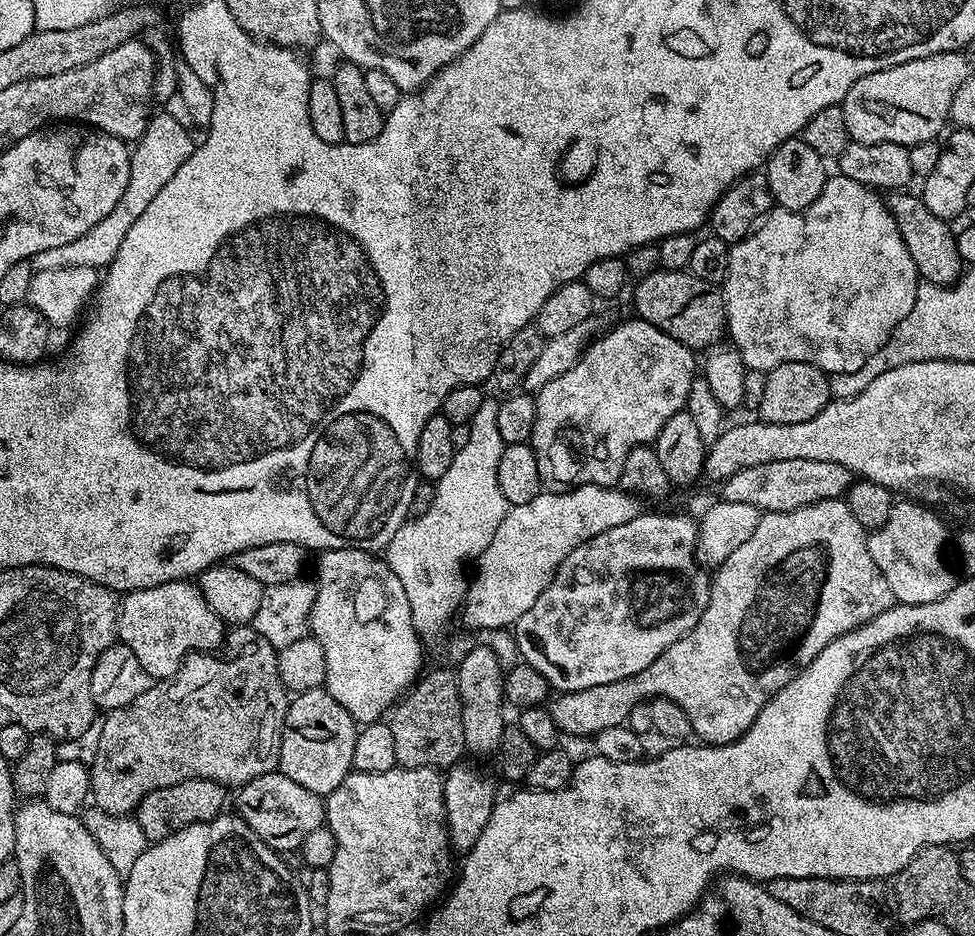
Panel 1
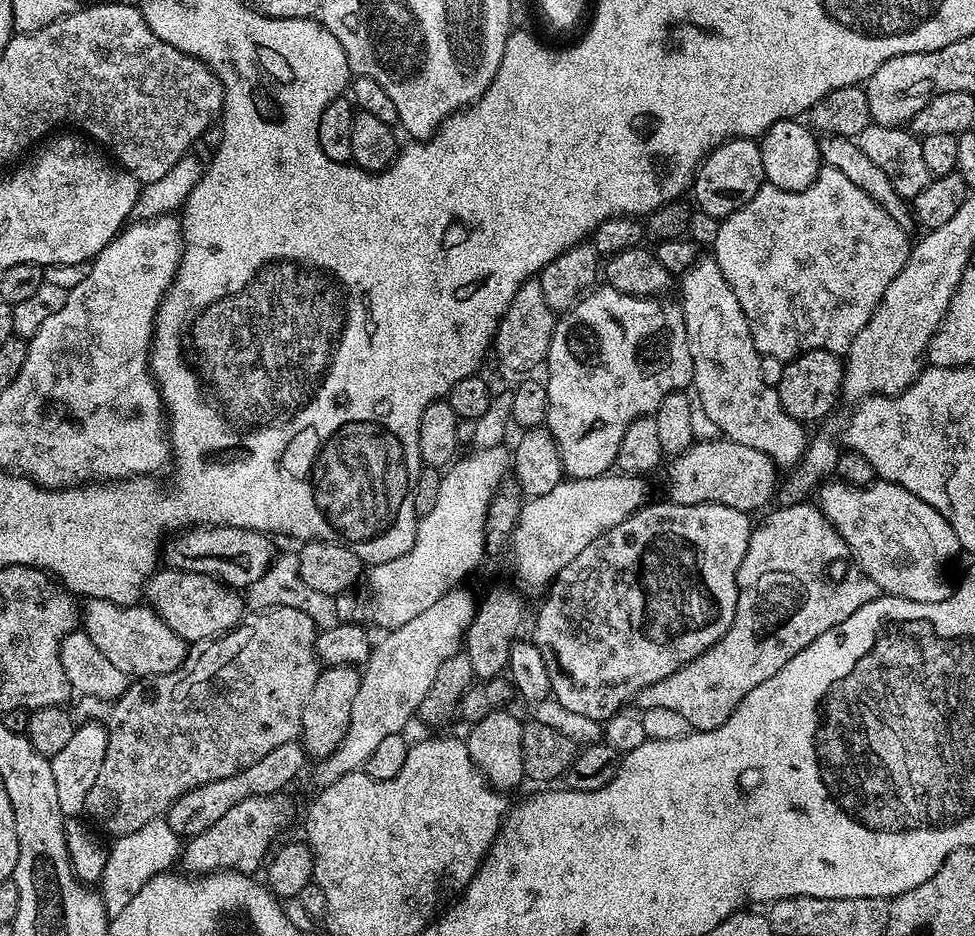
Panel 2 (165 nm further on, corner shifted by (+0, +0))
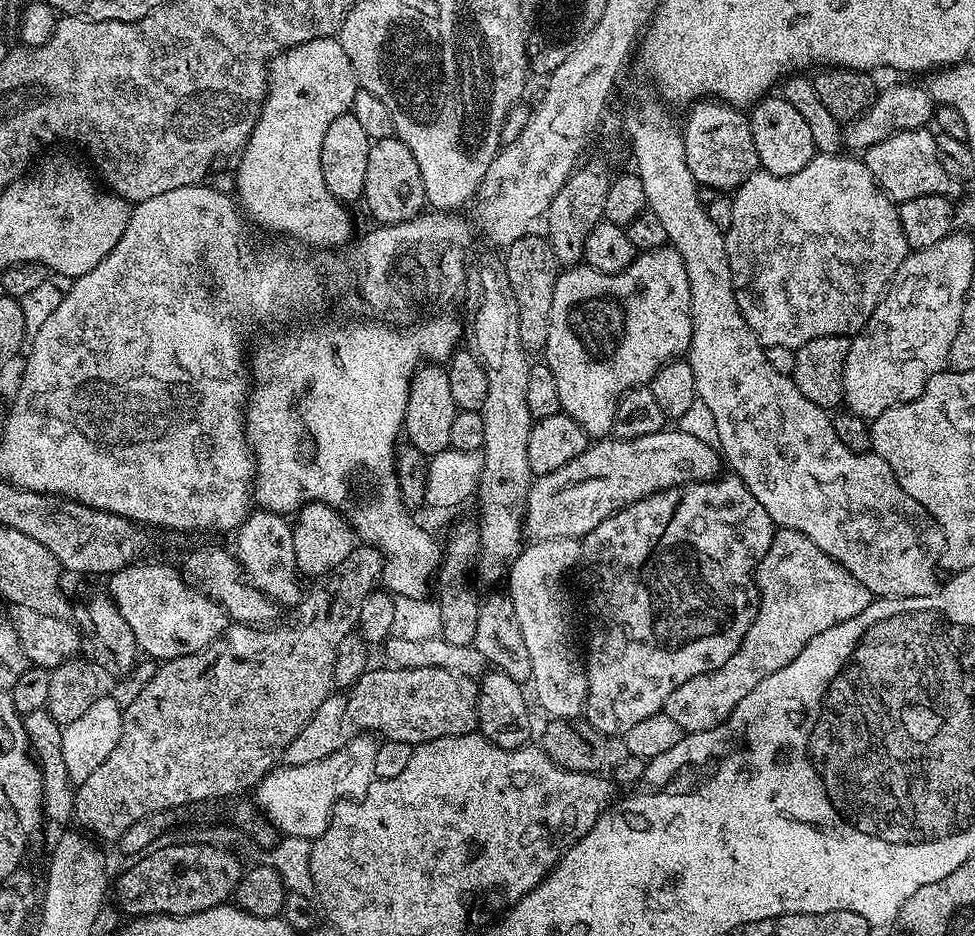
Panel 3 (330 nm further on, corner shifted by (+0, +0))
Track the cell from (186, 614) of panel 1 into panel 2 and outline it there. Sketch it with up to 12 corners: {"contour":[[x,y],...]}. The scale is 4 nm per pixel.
{"contour":[[85,599],[82,631],[129,678],[181,668],[189,645],[147,603]]}

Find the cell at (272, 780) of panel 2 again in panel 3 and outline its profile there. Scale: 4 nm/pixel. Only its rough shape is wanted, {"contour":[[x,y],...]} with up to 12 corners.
{"contour":[[369,667],[333,691],[283,763],[365,734],[415,746],[477,731],[478,684]]}

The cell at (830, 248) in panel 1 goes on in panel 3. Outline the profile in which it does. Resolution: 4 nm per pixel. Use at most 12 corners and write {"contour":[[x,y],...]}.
{"contour":[[863,159],[757,170],[724,233],[765,348],[854,337],[909,256]]}

